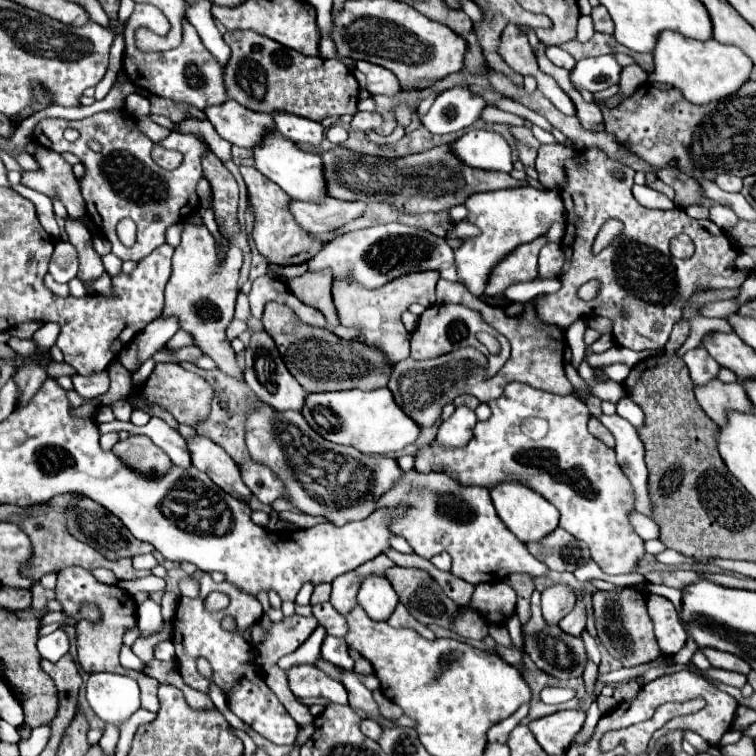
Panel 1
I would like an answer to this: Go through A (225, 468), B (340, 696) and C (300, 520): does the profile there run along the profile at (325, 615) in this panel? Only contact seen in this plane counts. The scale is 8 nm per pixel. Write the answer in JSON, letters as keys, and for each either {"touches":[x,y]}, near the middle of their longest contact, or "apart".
{"A":"apart","B":"apart","C":"apart"}

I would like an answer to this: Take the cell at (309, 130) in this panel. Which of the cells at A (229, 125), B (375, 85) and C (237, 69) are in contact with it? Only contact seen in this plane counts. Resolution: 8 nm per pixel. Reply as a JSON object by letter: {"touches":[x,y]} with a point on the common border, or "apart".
{"A":{"touches":[274,122]},"B":"apart","C":{"touches":[297,115]}}

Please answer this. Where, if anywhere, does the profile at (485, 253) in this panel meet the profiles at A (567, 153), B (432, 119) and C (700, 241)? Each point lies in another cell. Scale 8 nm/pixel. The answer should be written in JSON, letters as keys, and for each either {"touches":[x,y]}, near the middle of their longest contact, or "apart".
{"A":{"touches":[551,190]},"B":"apart","C":{"touches":[563,206]}}

